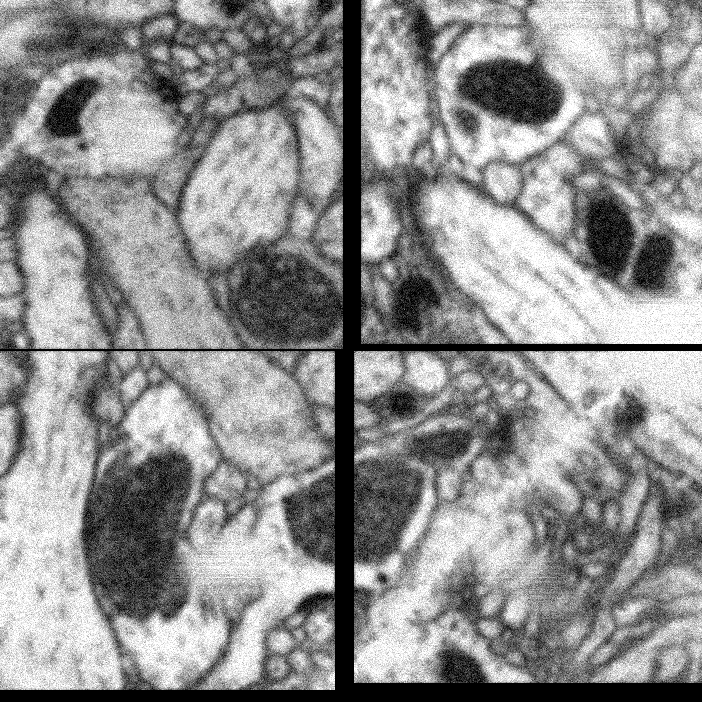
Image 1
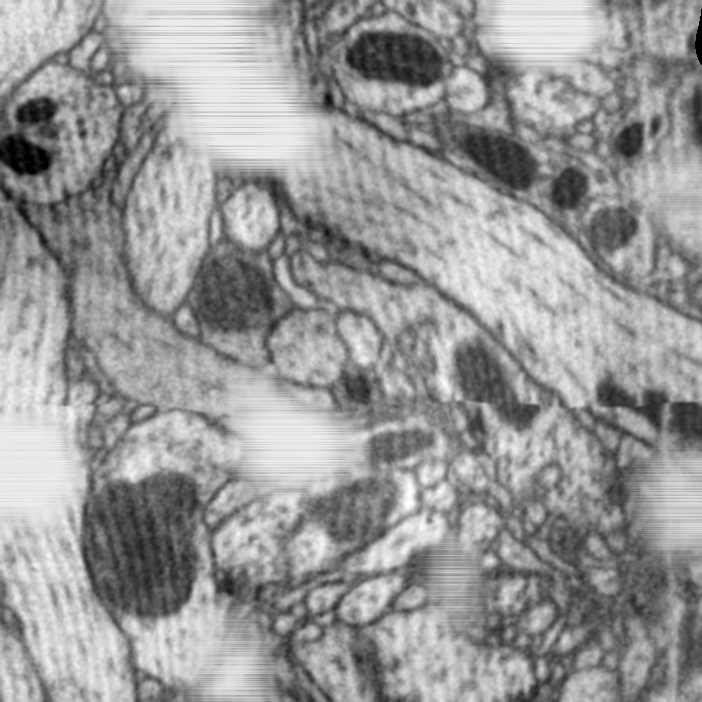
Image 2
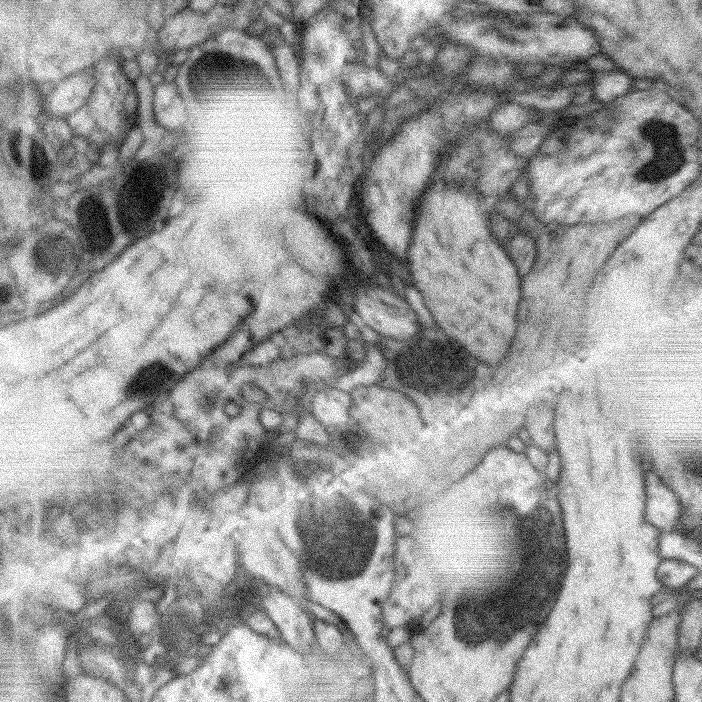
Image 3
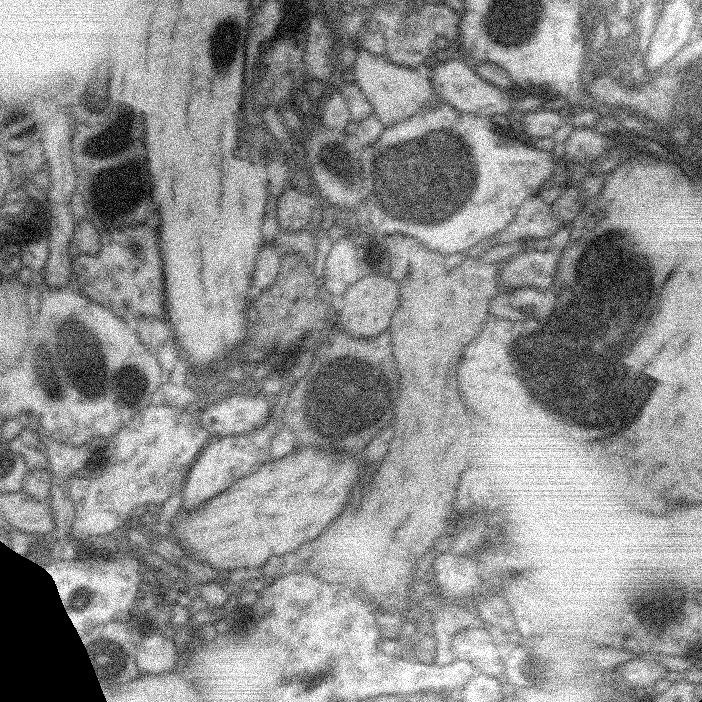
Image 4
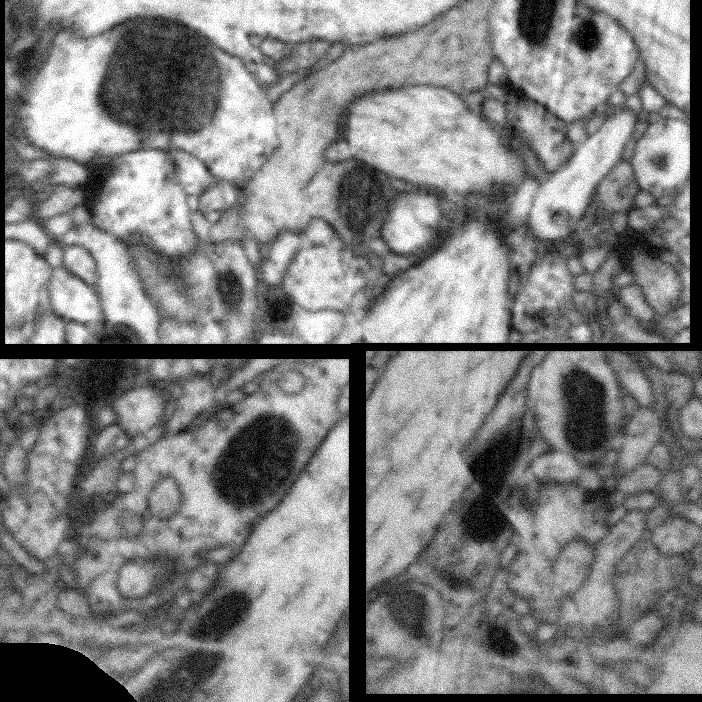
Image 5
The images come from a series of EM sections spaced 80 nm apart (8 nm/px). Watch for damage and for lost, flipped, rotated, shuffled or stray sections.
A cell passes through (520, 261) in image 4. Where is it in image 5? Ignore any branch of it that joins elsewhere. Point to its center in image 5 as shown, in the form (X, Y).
(195, 178)

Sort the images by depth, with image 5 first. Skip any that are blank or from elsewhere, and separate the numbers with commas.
5, 2, 3, 1, 4

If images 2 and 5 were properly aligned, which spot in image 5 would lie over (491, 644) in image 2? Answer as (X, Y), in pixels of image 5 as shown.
(7, 429)

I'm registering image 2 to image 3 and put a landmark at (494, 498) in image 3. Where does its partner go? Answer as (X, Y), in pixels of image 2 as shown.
(175, 460)

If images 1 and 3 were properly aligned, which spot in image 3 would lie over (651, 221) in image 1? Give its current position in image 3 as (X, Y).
(96, 189)

